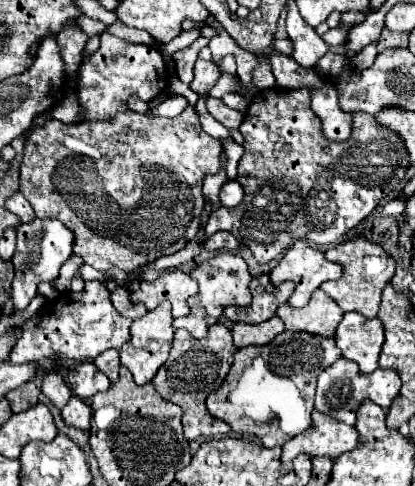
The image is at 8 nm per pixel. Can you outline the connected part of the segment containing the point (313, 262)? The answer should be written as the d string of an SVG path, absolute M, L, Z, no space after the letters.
M296 241L270 271L270 281L274 285L280 285L282 281L294 281L296 291L288 303L292 307L304 307L310 295L326 279L338 279L340 275L342 265L328 261L322 251L310 247L306 241Z

